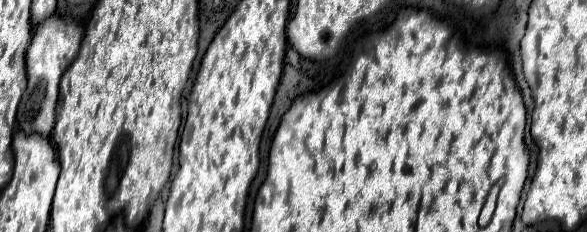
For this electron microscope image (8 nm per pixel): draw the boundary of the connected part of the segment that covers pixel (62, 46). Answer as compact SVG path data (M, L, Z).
M52 16L46 18L32 36L32 42L26 52L26 74L28 74L28 88L18 104L18 126L24 132L36 132L44 134L46 138L52 132L54 126L54 112L56 112L56 102L58 102L58 82L64 74L64 70L74 62L80 42L84 38L84 28L68 18L68 16Z

